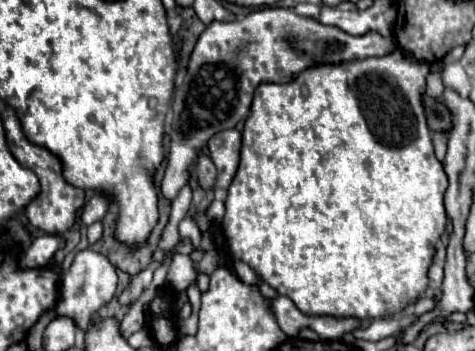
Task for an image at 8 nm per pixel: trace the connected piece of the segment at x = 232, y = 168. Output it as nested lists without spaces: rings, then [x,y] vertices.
[[[238,129],[220,131],[212,137],[212,141],[208,141],[210,159],[218,169],[216,187],[228,189],[228,185],[232,183],[240,161],[240,147],[242,147],[242,135]]]

